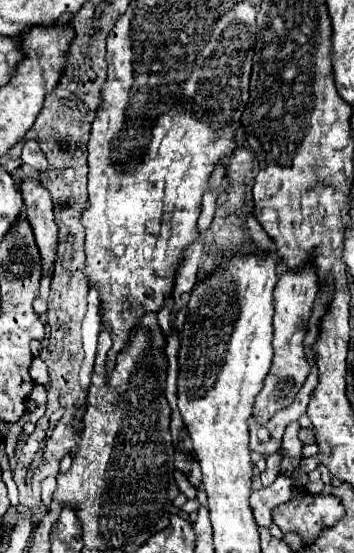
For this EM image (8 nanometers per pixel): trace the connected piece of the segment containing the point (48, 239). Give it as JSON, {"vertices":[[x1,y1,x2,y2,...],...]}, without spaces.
{"vertices":[[26,179,20,191,26,205,26,217,32,225,32,231,44,261,42,275,46,275,56,263,56,247,58,247,58,227,54,223,50,193,38,181,32,181,32,179]]}

